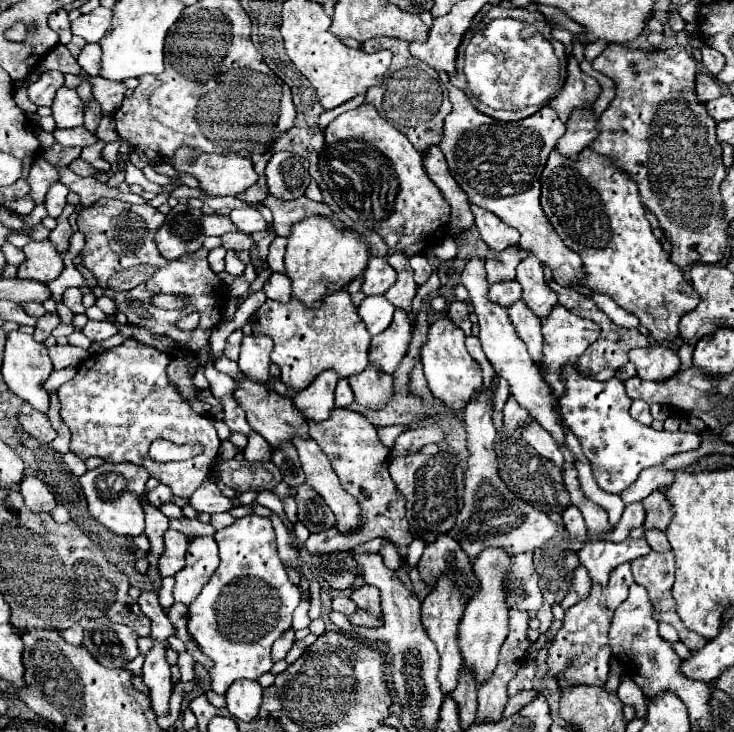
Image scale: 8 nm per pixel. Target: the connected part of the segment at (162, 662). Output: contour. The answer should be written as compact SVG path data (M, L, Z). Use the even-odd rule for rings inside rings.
M153 642L151 652L145 656L143 662L143 682L149 688L151 706L157 716L167 714L169 710L169 696L173 690L171 684L171 666L165 656L167 642Z

